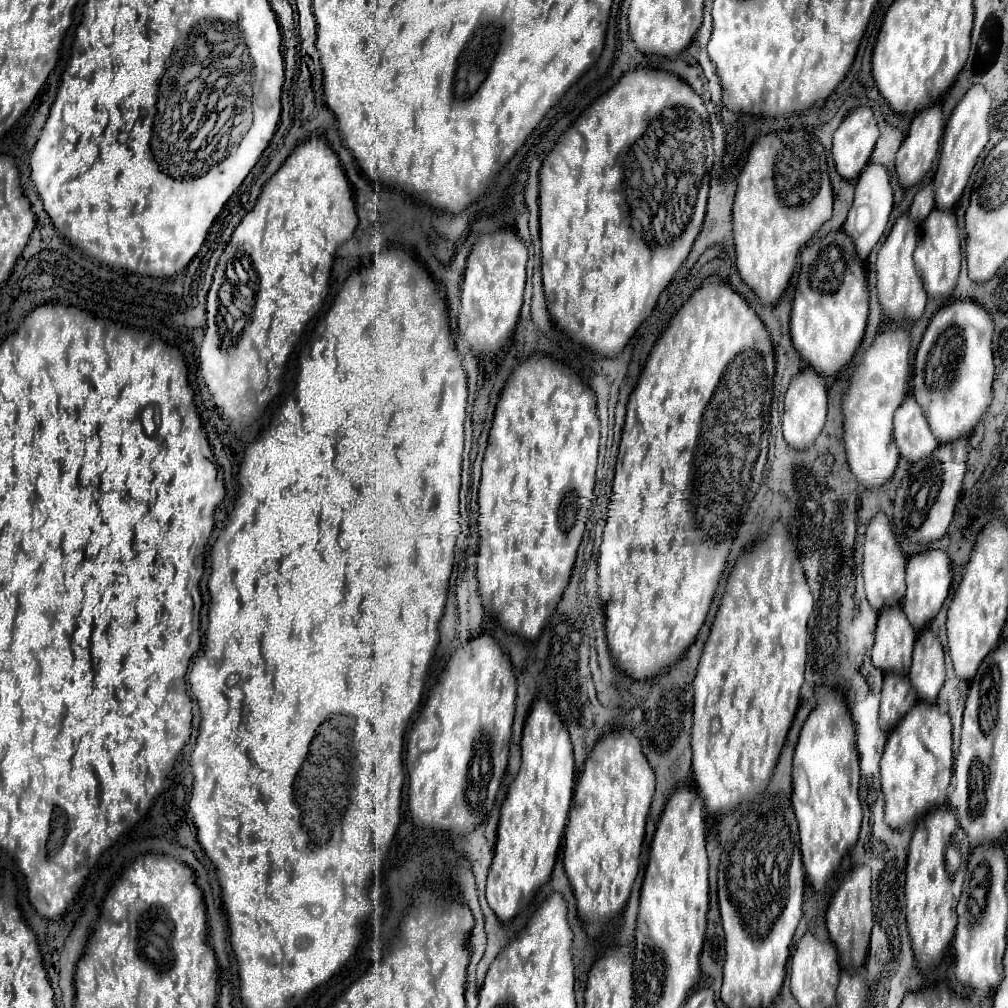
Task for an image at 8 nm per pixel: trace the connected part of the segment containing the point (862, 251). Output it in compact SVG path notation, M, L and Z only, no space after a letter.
M871 162L871 164L867 164L865 172L861 172L861 176L857 180L855 200L853 200L853 206L851 206L849 216L845 220L845 226L843 226L845 234L853 240L855 250L861 256L861 260L867 260L867 256L873 250L873 246L885 234L885 228L887 228L887 222L889 222L891 210L893 210L893 190L891 190L889 172L887 172L885 166Z

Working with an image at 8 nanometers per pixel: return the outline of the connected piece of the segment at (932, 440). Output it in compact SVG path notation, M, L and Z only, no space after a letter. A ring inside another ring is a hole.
M911 394L903 400L903 404L895 412L893 438L901 458L905 458L907 462L917 462L929 456L939 446L921 406Z

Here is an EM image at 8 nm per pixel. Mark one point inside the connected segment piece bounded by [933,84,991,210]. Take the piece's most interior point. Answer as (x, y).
(967, 132)

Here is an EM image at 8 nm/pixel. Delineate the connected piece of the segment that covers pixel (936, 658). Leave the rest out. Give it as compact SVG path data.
M931 630L921 632L917 638L909 680L919 700L929 704L937 700L937 694L945 680L945 652L939 638Z

